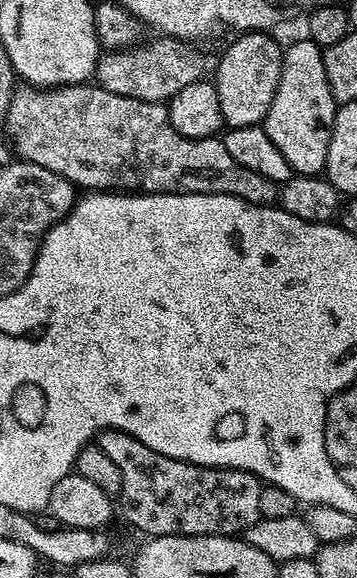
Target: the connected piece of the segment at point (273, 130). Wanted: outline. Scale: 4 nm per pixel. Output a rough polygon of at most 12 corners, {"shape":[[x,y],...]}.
{"shape":[[323,49],[282,53],[264,127],[291,173],[325,173],[336,105]]}

